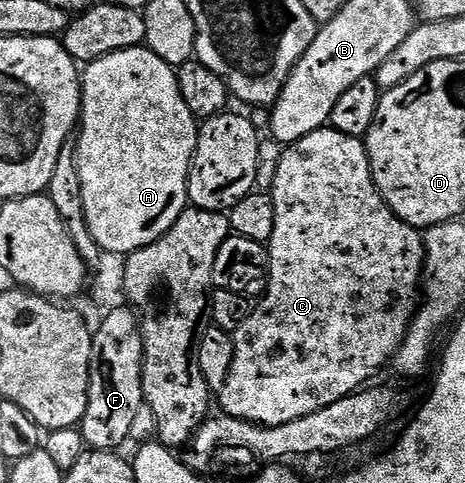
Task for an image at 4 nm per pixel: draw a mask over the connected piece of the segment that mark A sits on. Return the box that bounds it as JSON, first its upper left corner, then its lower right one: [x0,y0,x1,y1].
[74,45,198,256]

